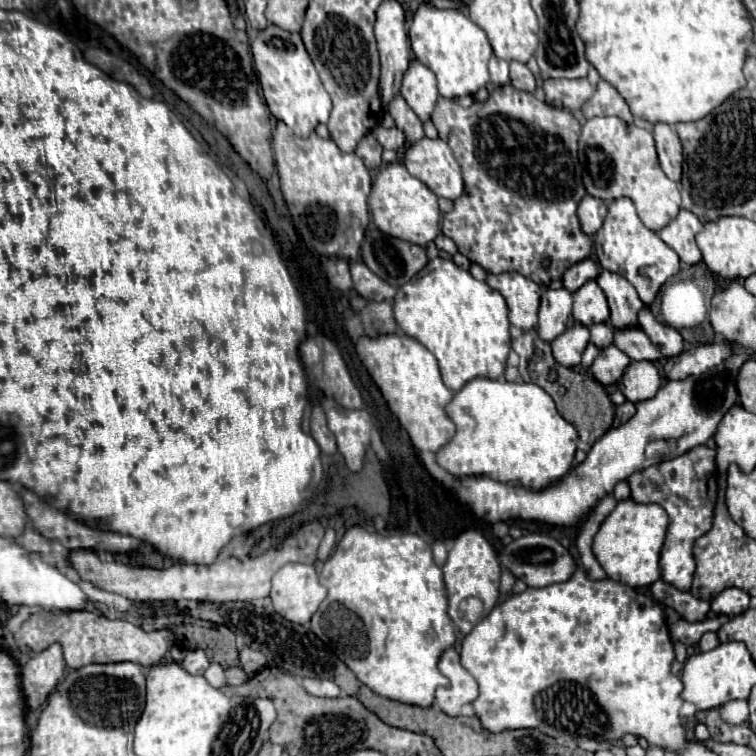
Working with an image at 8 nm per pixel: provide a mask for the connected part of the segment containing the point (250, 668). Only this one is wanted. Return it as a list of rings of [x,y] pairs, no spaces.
[[[243,648],[239,652],[239,660],[241,660],[241,668],[247,676],[257,674],[263,666],[265,666],[265,656],[261,652],[255,652],[251,648]]]

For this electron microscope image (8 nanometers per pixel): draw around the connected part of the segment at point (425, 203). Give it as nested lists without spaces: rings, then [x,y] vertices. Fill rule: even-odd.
[[[391,162],[379,170],[369,194],[369,210],[375,226],[381,232],[393,238],[407,240],[411,244],[425,246],[433,242],[441,232],[441,212],[437,206],[437,196],[421,180],[411,176],[401,162]]]

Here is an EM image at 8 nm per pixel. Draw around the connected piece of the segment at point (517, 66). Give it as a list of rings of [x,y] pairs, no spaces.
[[[517,60],[511,62],[511,84],[515,84],[515,88],[519,90],[527,90],[527,92],[535,90],[535,76],[527,68],[527,64]]]

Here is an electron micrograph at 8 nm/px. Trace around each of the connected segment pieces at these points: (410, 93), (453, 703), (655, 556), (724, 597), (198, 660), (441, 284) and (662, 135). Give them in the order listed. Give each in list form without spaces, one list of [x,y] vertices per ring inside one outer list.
[[[413,60],[409,64],[409,70],[405,72],[405,78],[401,84],[401,96],[405,98],[409,108],[419,116],[421,122],[431,120],[431,114],[439,98],[435,74],[421,62]]]
[[[455,648],[443,652],[439,660],[439,670],[449,678],[449,688],[437,688],[435,704],[449,716],[461,716],[461,706],[473,702],[479,696],[479,686],[475,678],[461,666]]]
[[[631,498],[621,500],[609,518],[601,524],[593,540],[593,554],[611,580],[631,588],[643,588],[661,578],[659,556],[667,532],[667,512],[657,504],[635,504]]]
[[[727,588],[721,594],[717,594],[711,602],[711,610],[715,614],[725,614],[725,616],[737,616],[749,608],[749,594],[745,594],[739,588]]]
[[[191,650],[191,652],[187,652],[187,656],[181,662],[181,666],[189,674],[203,674],[209,668],[209,660],[207,660],[207,656],[205,656],[203,650]]]
[[[431,260],[415,282],[407,282],[395,294],[393,312],[397,326],[403,334],[421,342],[429,352],[435,354],[441,376],[447,388],[459,392],[463,384],[473,378],[491,378],[497,380],[503,376],[505,360],[511,350],[511,336],[509,336],[509,320],[507,320],[507,304],[499,292],[487,286],[487,282],[475,280],[467,270],[461,270],[453,264],[453,260]]]
[[[655,124],[653,136],[655,136],[655,146],[657,146],[659,164],[661,164],[663,172],[673,182],[679,182],[681,180],[681,164],[683,164],[679,134],[669,124]]]

